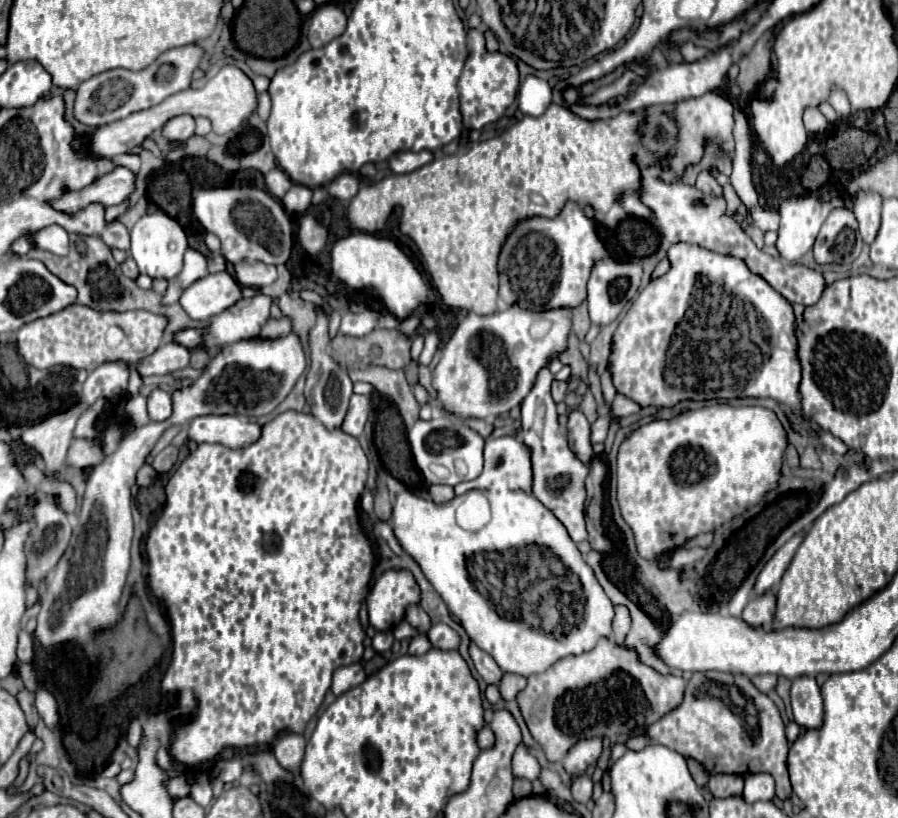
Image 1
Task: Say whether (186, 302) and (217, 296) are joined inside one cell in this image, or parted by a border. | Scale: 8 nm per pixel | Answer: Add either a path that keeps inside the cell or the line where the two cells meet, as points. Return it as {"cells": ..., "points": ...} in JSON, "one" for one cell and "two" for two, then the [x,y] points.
{"cells":"one","points":[[202,296]]}

